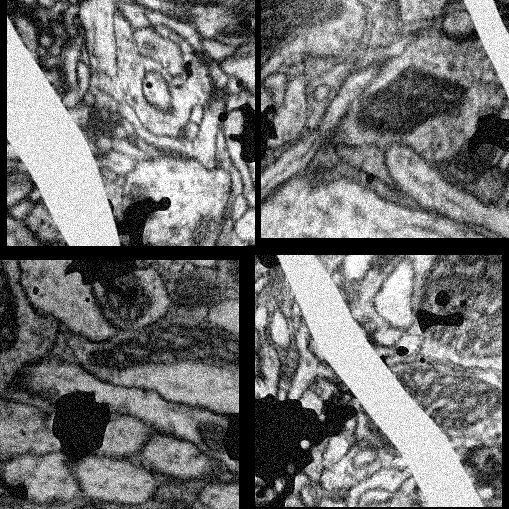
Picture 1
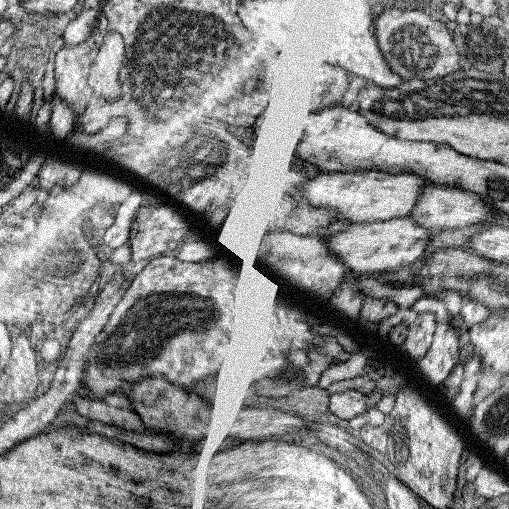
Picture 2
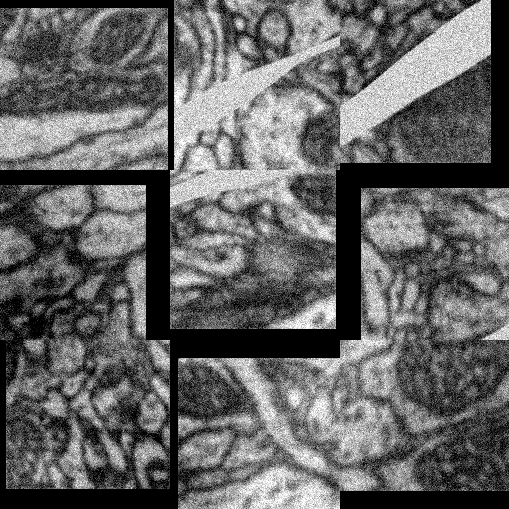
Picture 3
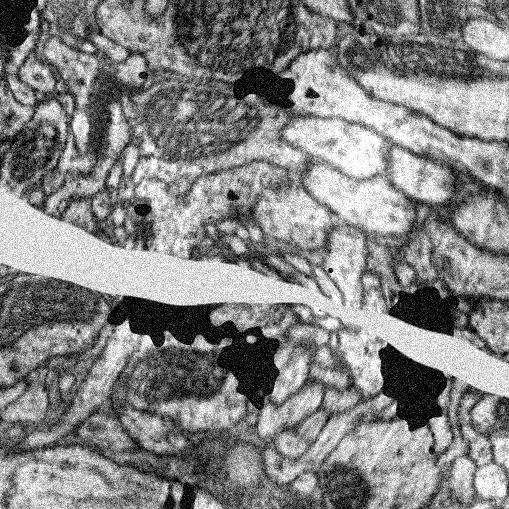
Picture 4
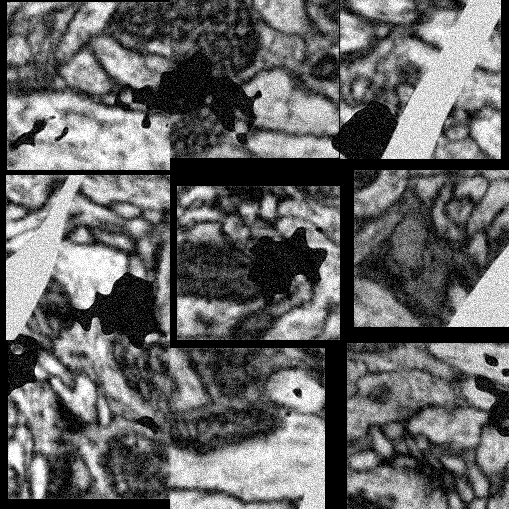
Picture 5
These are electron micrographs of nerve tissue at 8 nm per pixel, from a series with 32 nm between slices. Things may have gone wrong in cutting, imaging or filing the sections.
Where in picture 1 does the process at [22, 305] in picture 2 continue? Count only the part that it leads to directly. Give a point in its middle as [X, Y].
[284, 19]

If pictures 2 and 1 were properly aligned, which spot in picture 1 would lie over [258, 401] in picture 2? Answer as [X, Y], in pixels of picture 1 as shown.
[453, 180]

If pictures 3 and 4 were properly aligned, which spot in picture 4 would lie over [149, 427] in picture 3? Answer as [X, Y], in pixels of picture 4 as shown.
[43, 88]

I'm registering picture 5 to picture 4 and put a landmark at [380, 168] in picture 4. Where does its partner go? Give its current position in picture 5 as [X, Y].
[346, 0]

